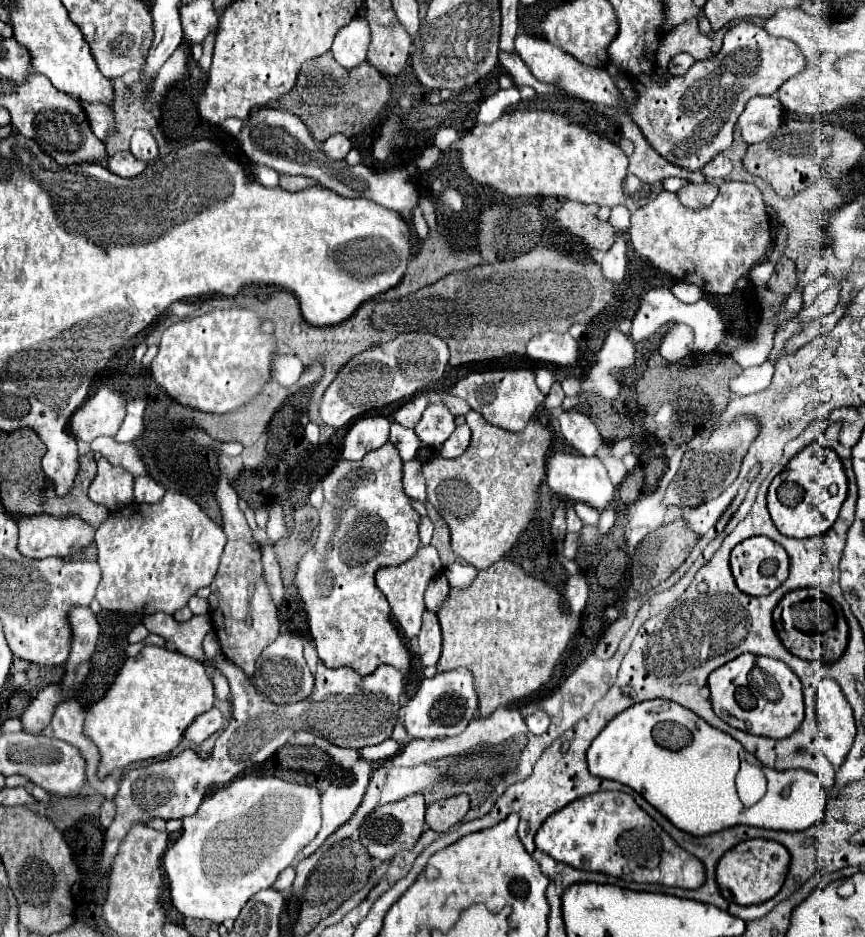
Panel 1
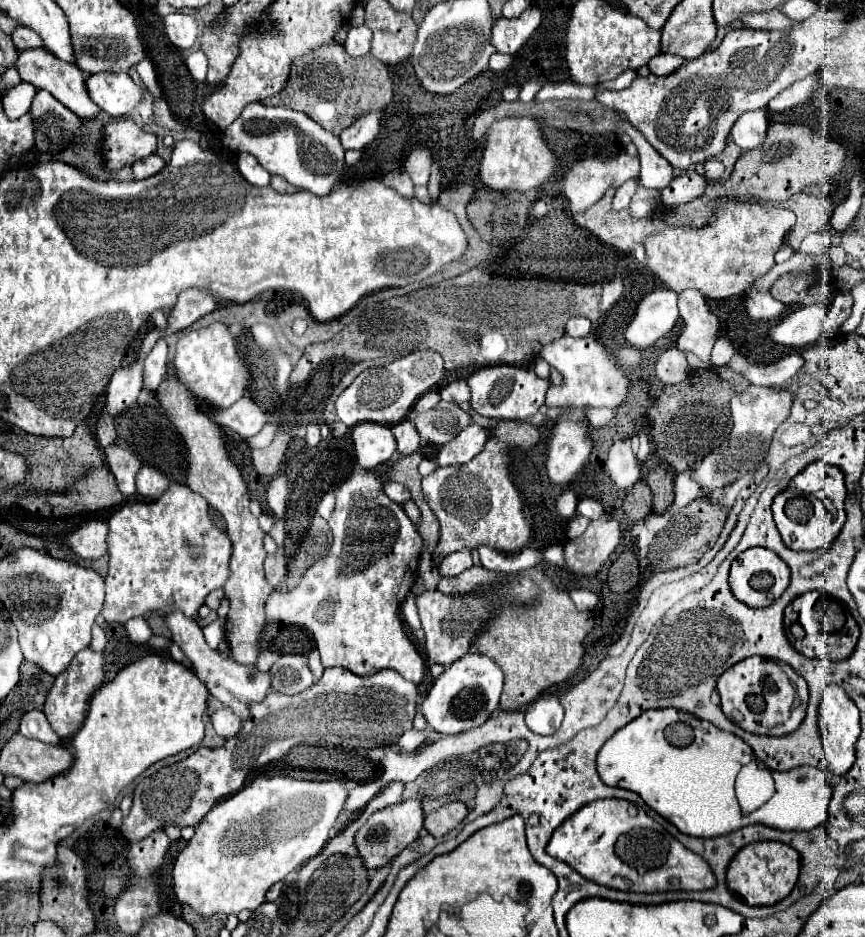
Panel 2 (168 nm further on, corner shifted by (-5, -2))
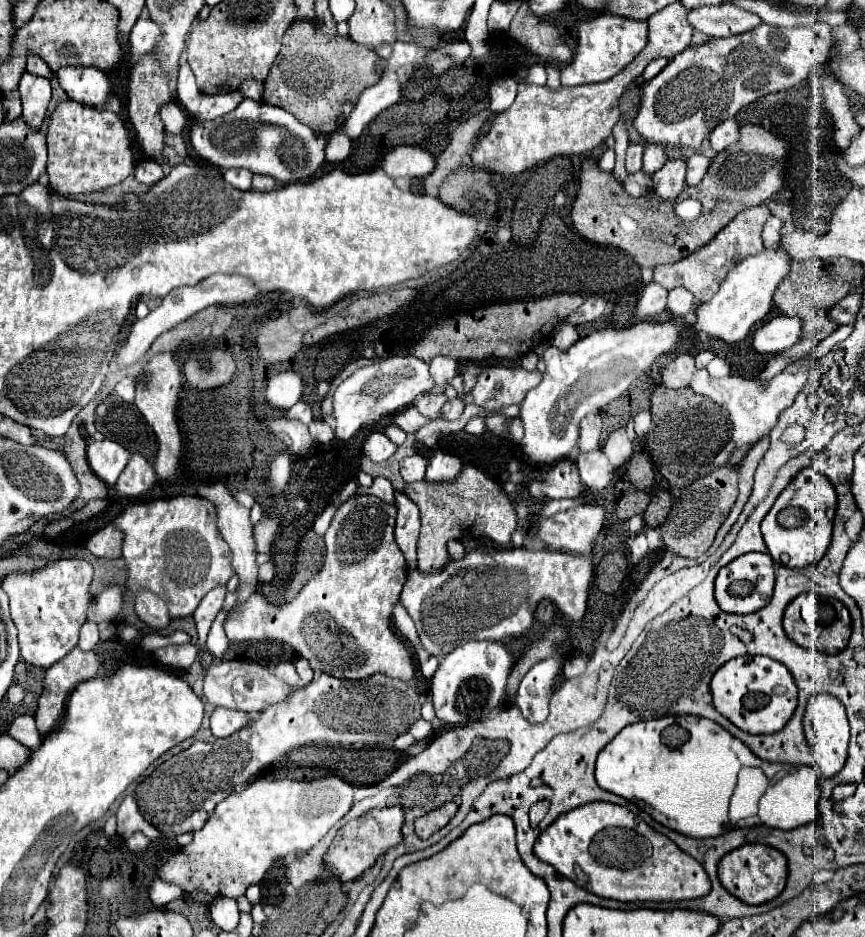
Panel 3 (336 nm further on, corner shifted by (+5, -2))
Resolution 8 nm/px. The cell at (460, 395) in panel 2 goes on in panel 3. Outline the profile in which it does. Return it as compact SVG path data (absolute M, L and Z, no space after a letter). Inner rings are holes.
M433 357L429 361L429 367L437 385L449 385L451 379L457 375L457 361L453 361L451 357Z

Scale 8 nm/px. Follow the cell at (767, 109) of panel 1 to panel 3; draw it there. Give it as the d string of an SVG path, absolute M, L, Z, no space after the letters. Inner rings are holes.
M735 119L723 121L709 135L709 141L711 141L711 149L713 151L723 151L725 147L733 145L737 139L739 139L739 125L735 123Z

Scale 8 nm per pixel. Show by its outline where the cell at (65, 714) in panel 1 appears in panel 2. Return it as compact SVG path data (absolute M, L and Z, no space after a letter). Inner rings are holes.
M29 711L23 715L21 719L21 733L25 737L33 737L33 739L39 739L43 743L61 743L61 737L55 735L55 731L45 725L45 715L43 711Z

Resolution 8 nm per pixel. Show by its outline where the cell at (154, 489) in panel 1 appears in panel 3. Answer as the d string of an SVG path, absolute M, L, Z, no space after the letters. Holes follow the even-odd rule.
M133 453L127 469L117 479L115 489L121 495L137 497L137 495L143 495L145 491L149 491L155 485L155 481L157 481L157 473L151 467L151 463L145 457L141 457L139 453Z

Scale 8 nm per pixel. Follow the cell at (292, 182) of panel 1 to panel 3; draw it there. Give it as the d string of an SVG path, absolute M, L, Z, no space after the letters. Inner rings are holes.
M255 175L253 177L253 189L255 191L273 191L275 187L277 187L277 183L273 177L267 177L267 175Z

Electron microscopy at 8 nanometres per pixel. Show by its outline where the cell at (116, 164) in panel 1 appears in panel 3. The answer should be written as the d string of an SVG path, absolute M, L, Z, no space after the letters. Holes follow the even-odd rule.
M145 159L141 161L137 167L135 167L135 177L139 183L145 183L145 185L155 185L157 181L163 179L163 169L157 161L151 161L151 159Z

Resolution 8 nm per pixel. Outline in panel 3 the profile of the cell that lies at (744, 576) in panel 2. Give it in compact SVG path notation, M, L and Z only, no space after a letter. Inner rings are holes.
M745 553L723 567L715 579L715 599L725 613L747 615L765 607L773 597L775 563L767 553Z

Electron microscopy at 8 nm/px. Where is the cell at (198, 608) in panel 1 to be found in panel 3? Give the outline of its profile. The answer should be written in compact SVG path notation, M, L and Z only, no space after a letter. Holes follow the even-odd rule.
M225 609L220 610L215 619L219 620L219 623L218 621L214 623L214 631L209 631L207 636L206 649L215 658L221 658L229 648L229 640L223 629L223 623L226 619L227 613L228 611Z

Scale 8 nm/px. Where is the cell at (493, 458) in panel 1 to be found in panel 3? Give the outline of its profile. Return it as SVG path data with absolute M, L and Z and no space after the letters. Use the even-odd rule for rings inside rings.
M465 465L461 477L451 483L441 483L441 485L433 485L427 481L407 483L403 487L403 493L421 511L421 535L417 543L417 557L421 571L423 569L439 571L447 565L450 560L447 541L462 540L466 537L489 537L499 545L507 545L517 525L515 509L509 497L503 493L503 489L471 465Z

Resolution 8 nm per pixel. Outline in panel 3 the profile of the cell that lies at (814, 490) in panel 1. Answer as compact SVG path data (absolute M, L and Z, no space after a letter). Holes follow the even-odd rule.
M815 467L801 469L777 497L775 505L761 523L761 533L773 561L789 569L803 569L819 563L831 543L835 511L837 497L829 479L823 477Z

